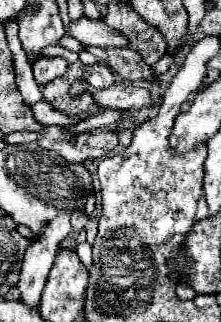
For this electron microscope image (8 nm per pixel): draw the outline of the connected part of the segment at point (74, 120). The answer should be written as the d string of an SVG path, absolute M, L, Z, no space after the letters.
M41 97L35 105L33 105L33 115L39 123L43 125L59 125L59 127L73 127L77 125L79 121L91 117L93 113L83 113L83 115L77 115L77 117L69 117L69 115L63 115L63 113L57 113L57 109L53 105L49 105L45 101L45 97Z

